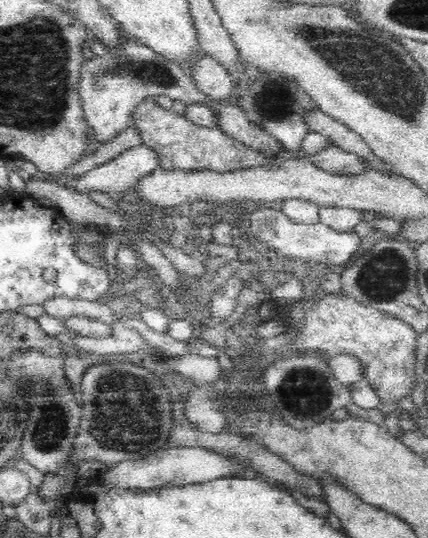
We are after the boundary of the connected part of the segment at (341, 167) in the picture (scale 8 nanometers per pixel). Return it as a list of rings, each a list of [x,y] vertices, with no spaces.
[[[332,144],[314,155],[310,161],[318,168],[338,175],[360,176],[373,170],[364,157]]]

